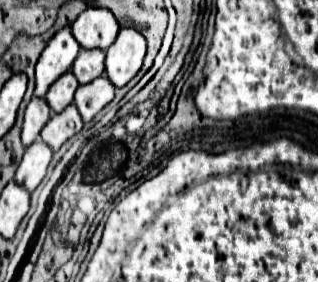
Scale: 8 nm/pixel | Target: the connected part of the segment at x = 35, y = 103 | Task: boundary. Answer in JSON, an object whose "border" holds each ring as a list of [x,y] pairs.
{"border":[[[33,96],[25,110],[25,122],[23,122],[23,134],[21,134],[23,146],[29,146],[39,138],[39,132],[49,118],[51,118],[51,108],[45,102],[45,98]]]}

